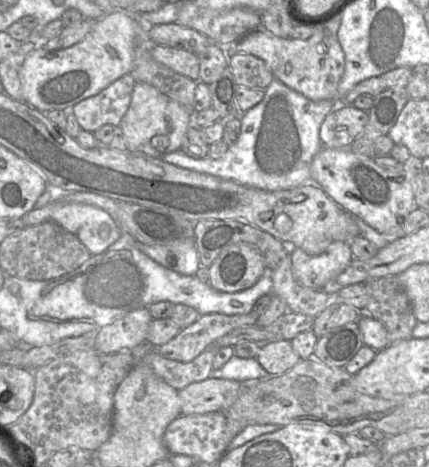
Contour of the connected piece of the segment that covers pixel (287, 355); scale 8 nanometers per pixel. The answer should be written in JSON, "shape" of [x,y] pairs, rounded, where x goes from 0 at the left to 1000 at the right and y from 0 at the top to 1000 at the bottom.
{"shape":[[[674,728],[613,732],[597,769],[634,805],[671,797],[702,771]]]}

